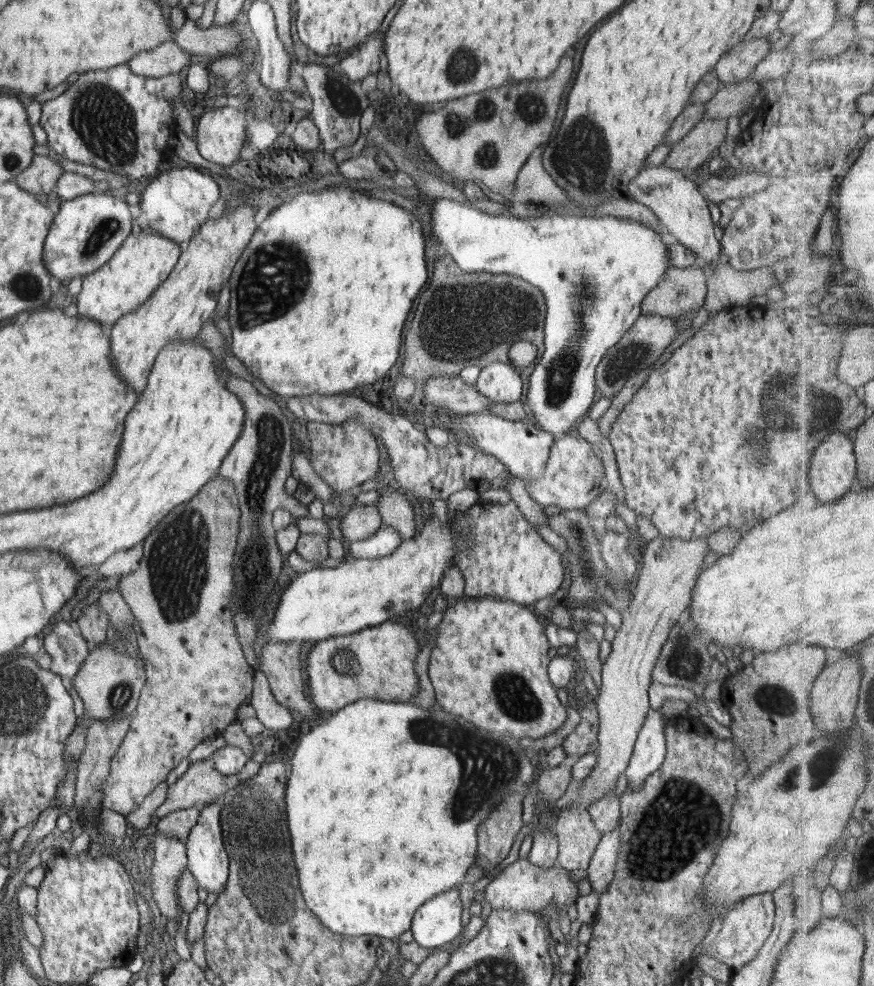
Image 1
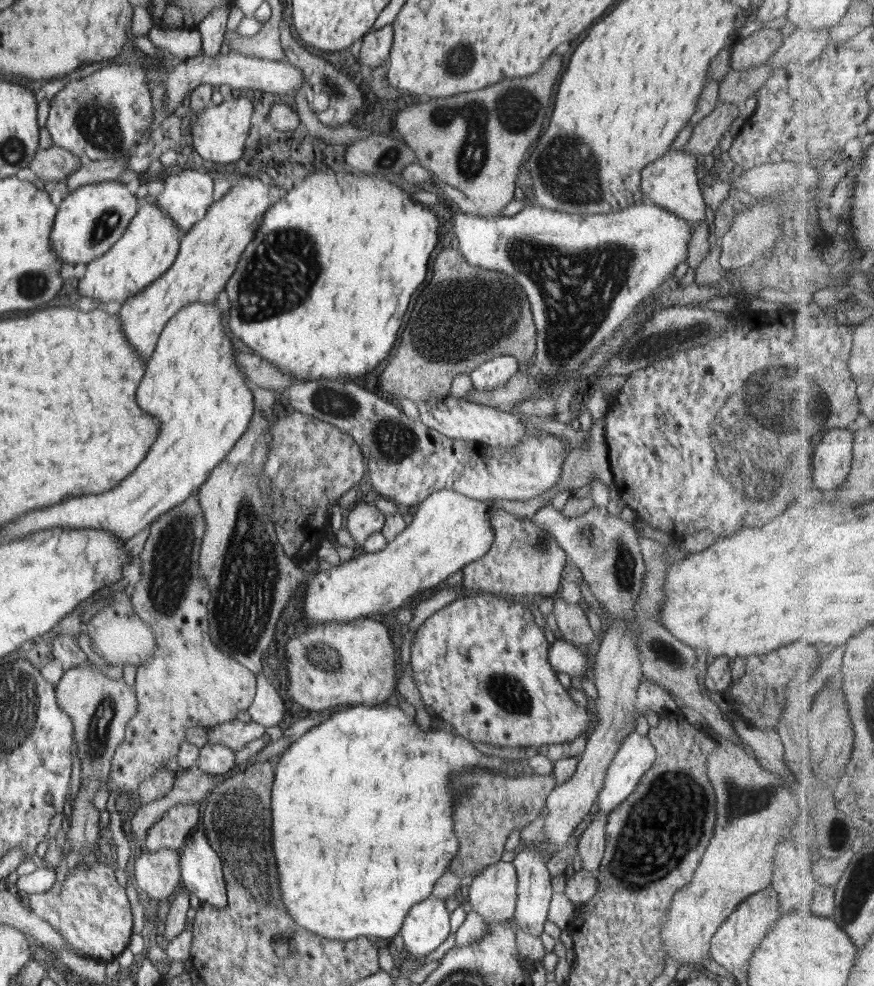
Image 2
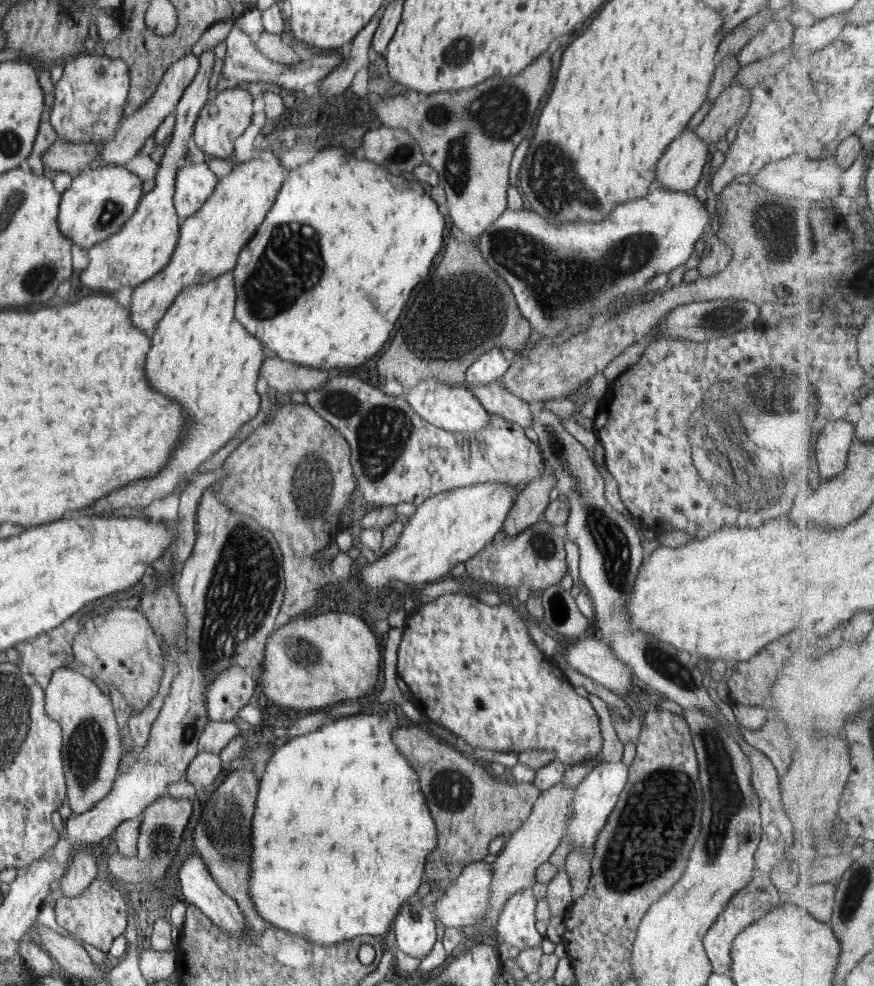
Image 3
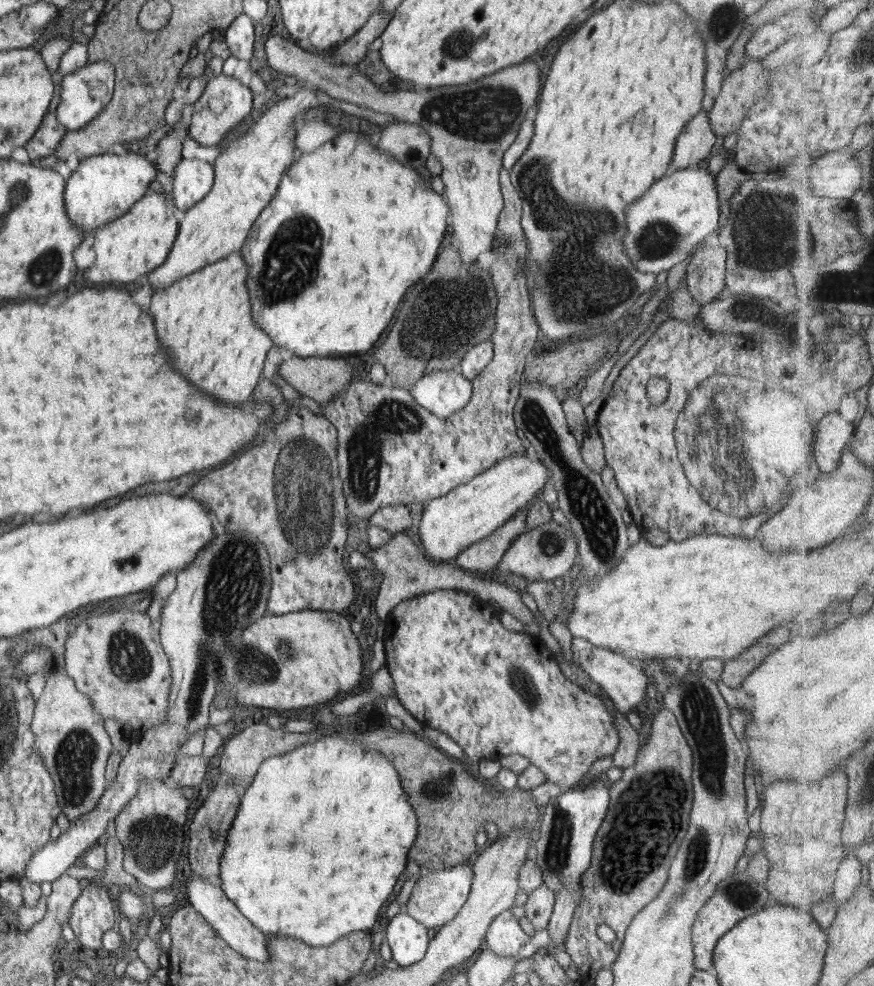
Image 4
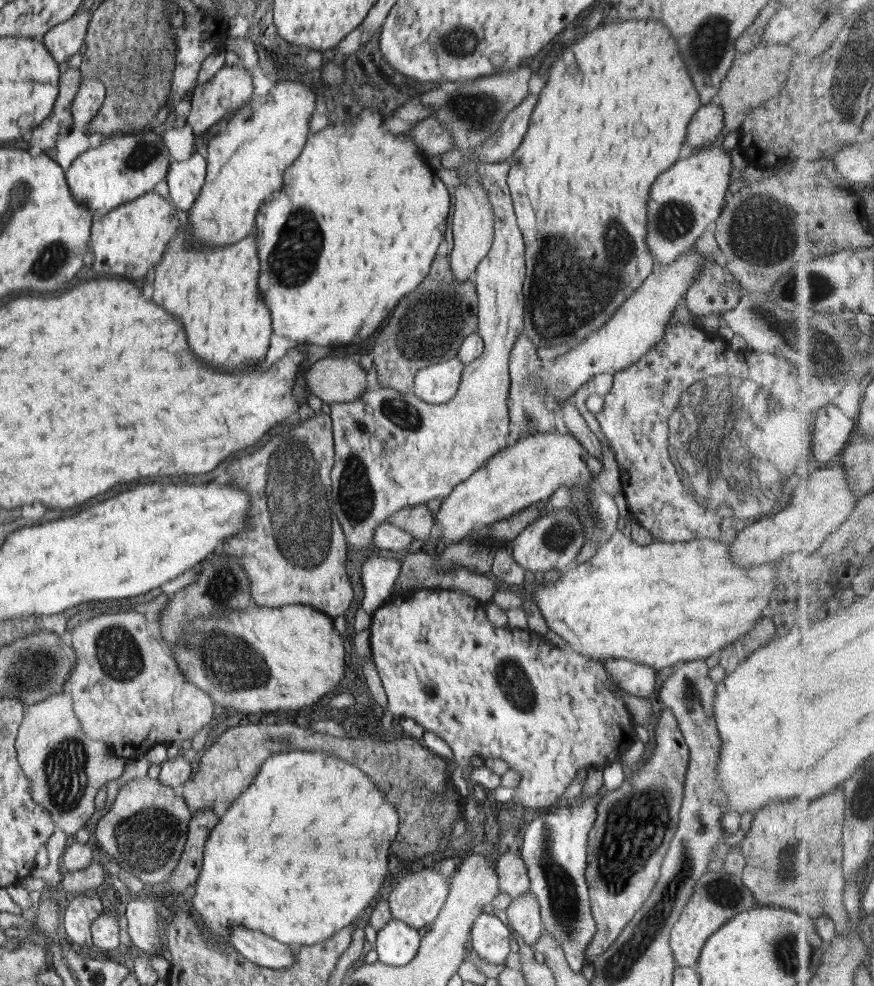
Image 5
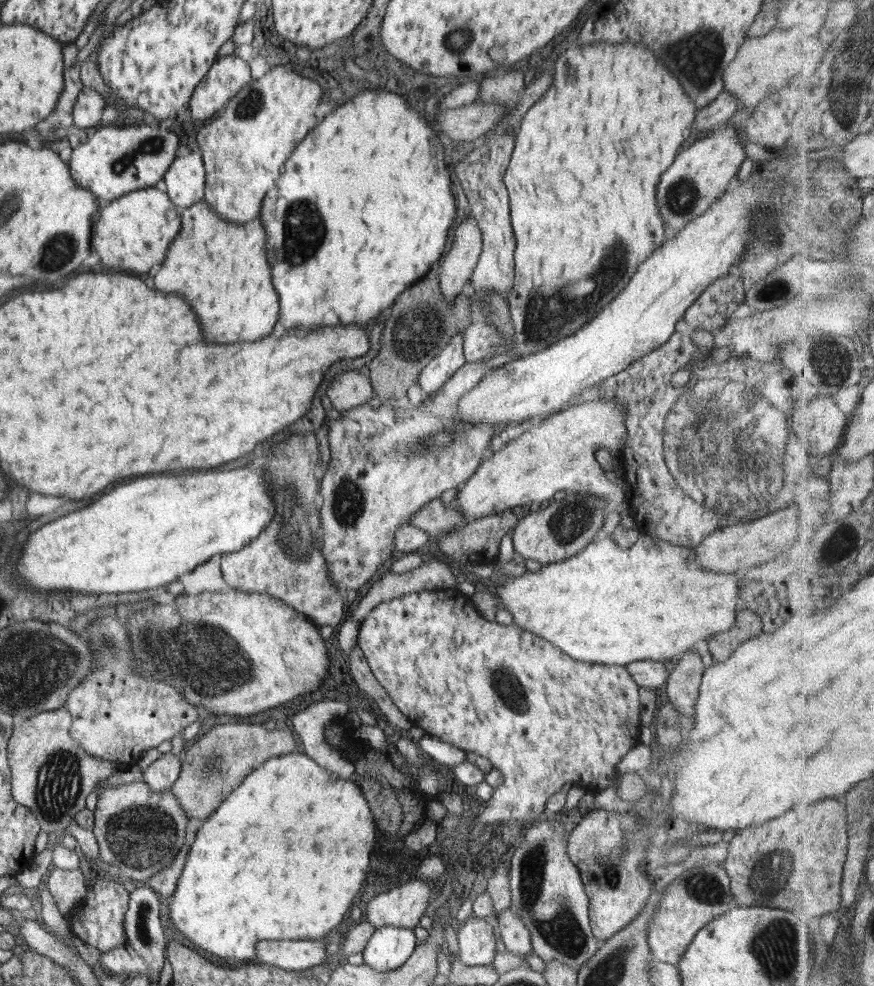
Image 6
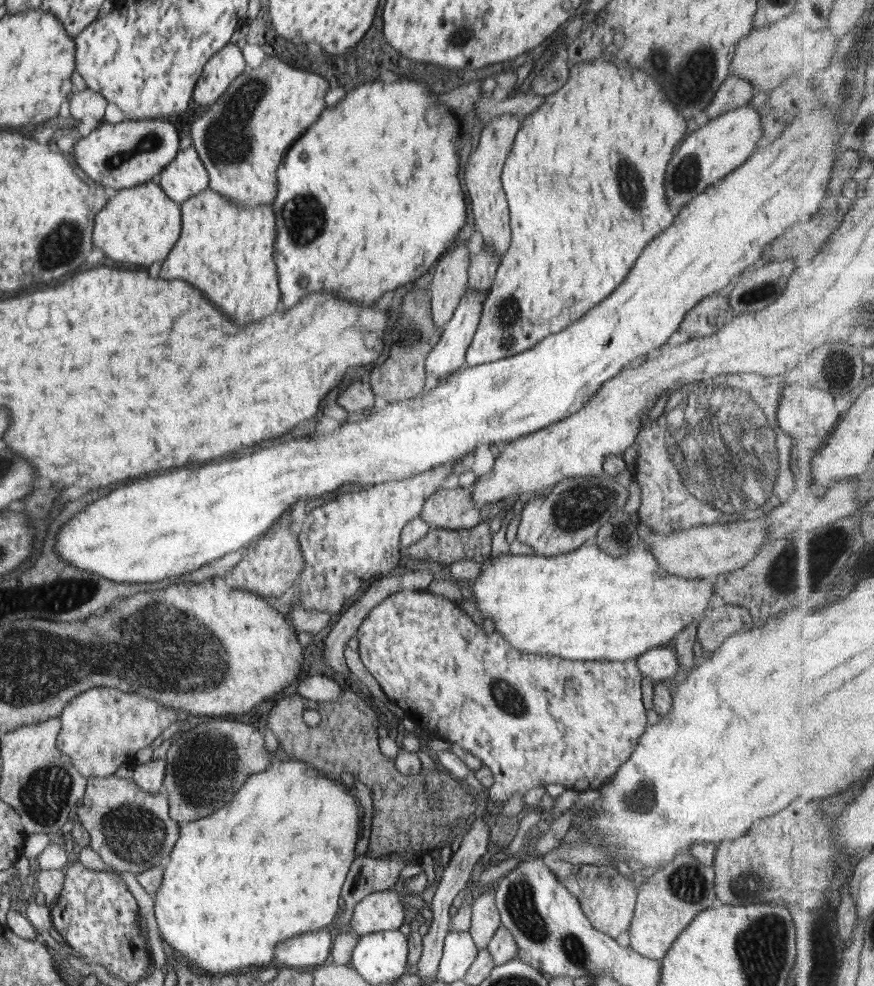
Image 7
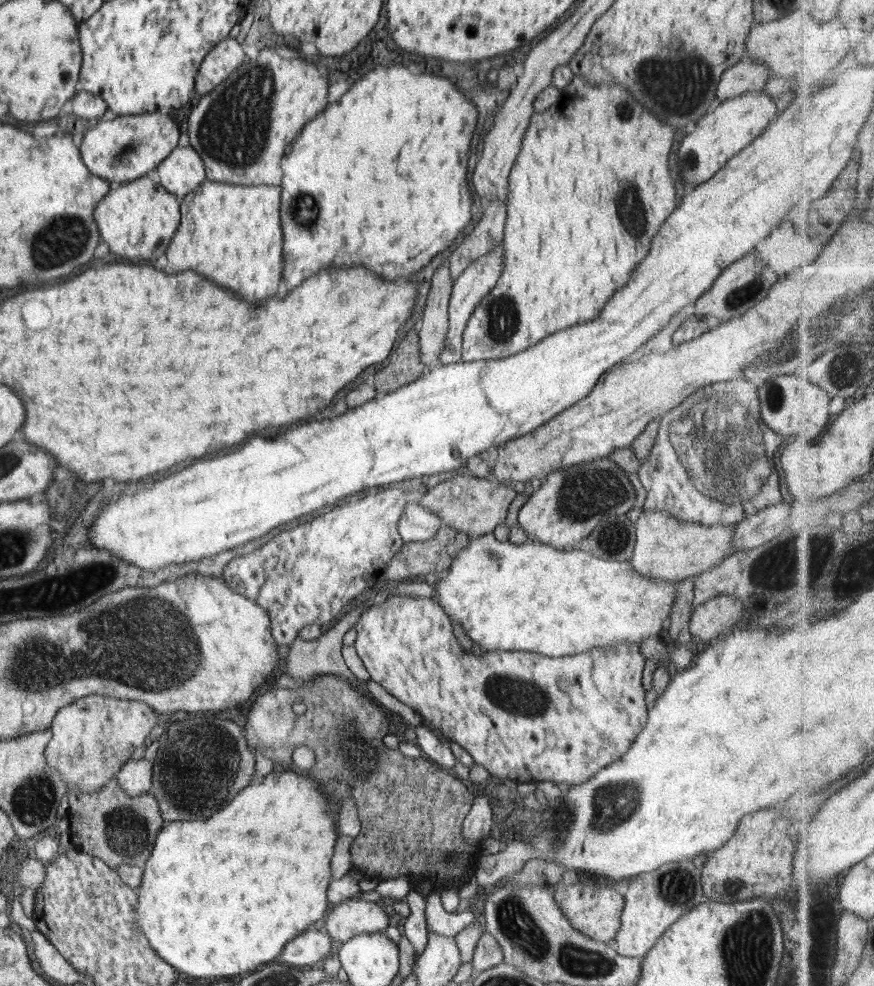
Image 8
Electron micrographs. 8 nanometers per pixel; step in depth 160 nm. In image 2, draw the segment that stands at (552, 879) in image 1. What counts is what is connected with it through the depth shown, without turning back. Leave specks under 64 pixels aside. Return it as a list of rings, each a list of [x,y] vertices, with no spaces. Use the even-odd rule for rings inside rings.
[[[512,861],[491,864],[468,886],[472,911],[483,916],[488,925],[513,918],[518,900],[518,873]]]

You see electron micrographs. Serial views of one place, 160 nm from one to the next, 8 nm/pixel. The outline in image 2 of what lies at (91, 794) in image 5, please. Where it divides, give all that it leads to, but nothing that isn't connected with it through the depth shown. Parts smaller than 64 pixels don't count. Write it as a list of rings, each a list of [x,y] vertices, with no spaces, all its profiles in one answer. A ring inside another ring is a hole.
[[[89,661],[84,666],[64,672],[54,692],[56,692],[56,704],[67,712],[73,722],[73,738],[78,744],[77,756],[81,760],[82,783],[92,777],[103,782],[92,804],[100,812],[107,810],[110,795],[107,780],[111,773],[113,754],[125,738],[128,721],[138,712],[134,689],[124,682],[123,677],[120,680],[112,680],[104,676],[100,668]]]

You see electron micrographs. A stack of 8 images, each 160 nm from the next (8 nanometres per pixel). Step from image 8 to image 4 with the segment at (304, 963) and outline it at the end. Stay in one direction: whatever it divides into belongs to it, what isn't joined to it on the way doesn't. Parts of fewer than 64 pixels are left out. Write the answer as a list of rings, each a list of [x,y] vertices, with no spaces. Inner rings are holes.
[[[192,874],[187,881],[187,894],[191,905],[234,951],[257,961],[264,962],[269,959],[266,936],[263,936],[260,930],[238,910],[238,907],[225,895],[219,885],[212,884],[209,880]]]

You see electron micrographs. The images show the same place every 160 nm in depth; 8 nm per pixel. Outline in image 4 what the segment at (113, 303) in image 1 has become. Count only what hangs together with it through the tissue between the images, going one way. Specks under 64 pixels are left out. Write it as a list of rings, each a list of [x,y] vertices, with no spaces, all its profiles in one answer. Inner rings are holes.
[[[184,123],[176,124],[170,129],[167,136],[161,139],[158,143],[158,158],[155,163],[157,169],[161,174],[161,179],[168,184],[166,188],[171,192],[170,182],[172,179],[172,172],[175,166],[183,159],[182,156],[182,139],[188,133],[188,126]],[[149,192],[140,202],[135,203],[126,215],[105,224],[94,232],[93,250],[96,260],[84,276],[90,282],[137,282],[138,276],[151,273],[164,264],[173,248],[179,231],[178,220],[174,217],[172,193]]]

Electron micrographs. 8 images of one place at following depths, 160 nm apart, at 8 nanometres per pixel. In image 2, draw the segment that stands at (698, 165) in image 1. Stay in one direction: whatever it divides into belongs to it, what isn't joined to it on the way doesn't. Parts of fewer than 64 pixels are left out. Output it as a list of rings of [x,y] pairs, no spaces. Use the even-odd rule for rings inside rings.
[[[719,101],[715,109],[694,126],[691,138],[681,149],[700,158],[712,154],[738,114],[738,105]]]

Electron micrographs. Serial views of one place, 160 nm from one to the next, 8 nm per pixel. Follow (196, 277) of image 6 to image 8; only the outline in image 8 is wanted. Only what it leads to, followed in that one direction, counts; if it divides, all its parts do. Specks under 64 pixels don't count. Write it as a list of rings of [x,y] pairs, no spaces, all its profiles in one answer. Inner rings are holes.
[[[204,181],[199,188],[180,199],[181,223],[166,250],[168,264],[164,272],[176,274],[184,270],[194,270],[252,304],[272,298],[278,292],[280,280],[283,278],[280,202],[282,202],[281,186],[240,186]]]

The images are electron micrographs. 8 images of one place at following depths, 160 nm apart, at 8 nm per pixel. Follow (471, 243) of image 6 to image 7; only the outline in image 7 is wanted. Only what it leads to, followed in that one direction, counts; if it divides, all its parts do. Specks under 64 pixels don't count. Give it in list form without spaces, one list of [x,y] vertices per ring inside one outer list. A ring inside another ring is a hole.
[[[467,243],[454,248],[452,252],[438,259],[429,293],[432,320],[440,330],[452,319],[460,299],[467,290],[470,261]]]

